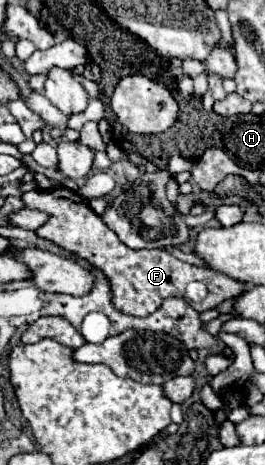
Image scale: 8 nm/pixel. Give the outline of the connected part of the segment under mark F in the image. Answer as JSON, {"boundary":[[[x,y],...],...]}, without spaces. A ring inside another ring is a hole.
{"boundary":[[[62,185],[52,187],[52,189],[28,191],[22,195],[22,201],[26,207],[40,209],[50,215],[50,219],[40,229],[36,229],[38,237],[54,241],[56,245],[76,253],[78,257],[84,257],[94,267],[98,267],[106,273],[112,293],[114,293],[114,305],[118,311],[122,311],[126,315],[134,315],[134,317],[152,315],[156,309],[160,309],[164,299],[184,297],[186,285],[190,281],[202,281],[208,285],[208,297],[204,301],[200,301],[200,303],[190,301],[190,305],[196,311],[214,309],[224,299],[234,299],[234,297],[242,295],[242,291],[246,291],[244,283],[238,283],[236,279],[230,279],[228,275],[222,275],[220,271],[214,271],[210,267],[188,265],[164,249],[150,249],[150,251],[148,249],[142,249],[142,251],[128,249],[124,243],[120,243],[116,233],[110,231],[110,227],[106,227],[102,217],[90,209],[86,199],[78,197],[74,191],[70,191]]]}

